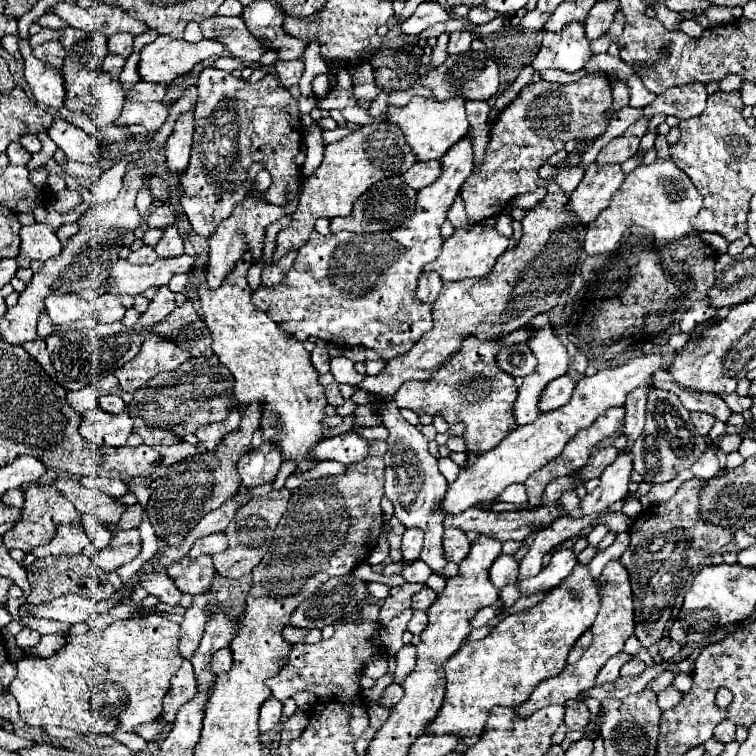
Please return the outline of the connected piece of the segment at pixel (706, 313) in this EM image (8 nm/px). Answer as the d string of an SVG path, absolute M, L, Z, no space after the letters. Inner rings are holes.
M698 300L680 320L680 332L690 332L696 324L702 324L712 316L714 316L714 308L710 308L706 300Z

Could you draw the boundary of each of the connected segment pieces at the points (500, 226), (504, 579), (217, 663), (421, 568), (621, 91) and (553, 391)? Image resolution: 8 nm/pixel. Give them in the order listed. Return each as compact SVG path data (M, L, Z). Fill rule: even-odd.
M502 212L502 214L498 214L498 222L496 222L496 230L500 232L500 234L504 234L506 238L512 238L512 216L508 214L508 212Z
M500 554L498 560L494 560L490 568L490 582L502 590L508 584L514 584L518 580L518 562L512 556Z
M228 646L222 648L222 650L218 650L216 654L212 654L210 668L212 668L214 674L226 672L226 670L230 670L230 666L232 666L232 654L230 654L230 648Z
M422 560L412 562L408 568L402 570L402 576L404 576L406 582L420 582L420 584L424 584L430 574L432 574L432 570Z
M618 80L614 86L612 86L612 96L614 96L614 104L612 104L612 112L628 106L628 86Z
M562 376L562 378L556 378L554 382L550 382L544 388L544 392L542 392L540 412L550 412L550 410L562 408L570 400L570 396L572 396L574 384L576 382L570 376Z

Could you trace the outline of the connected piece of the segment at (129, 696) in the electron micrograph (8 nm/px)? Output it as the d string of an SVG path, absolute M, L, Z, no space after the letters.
M102 613L98 616L98 623L90 627L85 622L76 624L82 624L86 626L82 632L74 632L69 634L66 638L66 644L50 658L38 658L38 656L22 656L18 660L18 674L16 678L12 680L12 684L8 686L8 690L14 694L18 706L20 706L20 718L28 724L28 726L36 726L36 728L54 728L54 726L62 726L62 728L68 728L68 730L74 730L74 732L80 732L80 734L112 734L116 730L120 732L134 732L138 726L146 724L146 722L152 722L156 718L162 716L162 698L166 696L168 688L170 688L170 678L174 676L174 672L180 668L182 664L182 656L178 654L178 638L180 638L180 626L170 622L168 618L164 616L146 616L146 618L134 618L134 619L122 619L116 620L107 626L105 622L105 614Z

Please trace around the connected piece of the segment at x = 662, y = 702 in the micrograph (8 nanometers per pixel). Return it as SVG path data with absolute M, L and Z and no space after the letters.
M670 684L666 690L662 690L658 694L658 706L660 706L660 710L670 710L672 706L676 706L682 700L682 696L684 694L674 684Z

